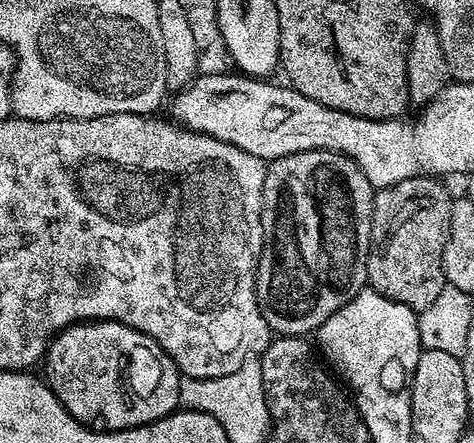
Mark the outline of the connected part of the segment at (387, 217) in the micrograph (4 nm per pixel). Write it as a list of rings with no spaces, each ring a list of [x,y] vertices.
[[[415,176],[379,189],[372,198],[368,284],[371,291],[413,310],[430,306],[446,283],[442,250],[446,250],[446,238],[450,238],[454,196],[440,184],[431,176]]]

